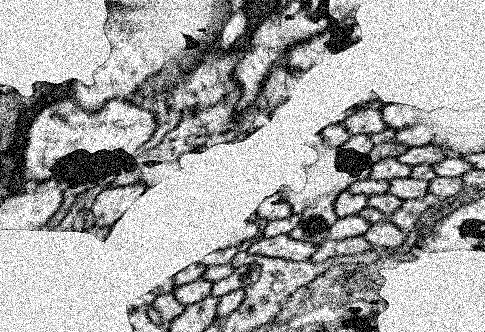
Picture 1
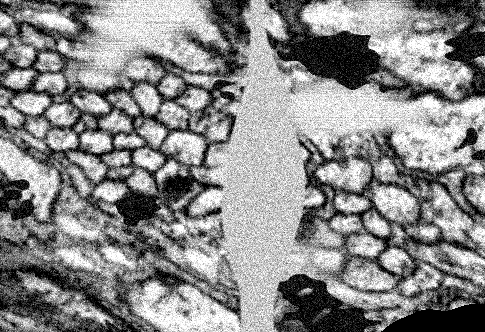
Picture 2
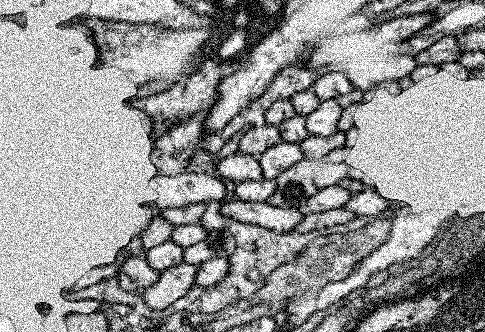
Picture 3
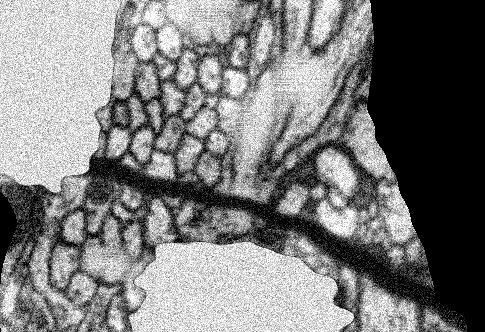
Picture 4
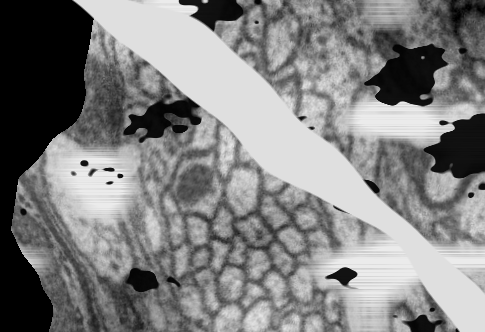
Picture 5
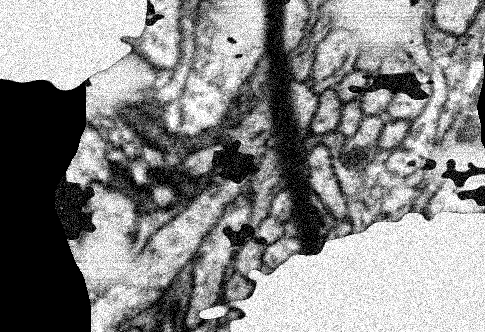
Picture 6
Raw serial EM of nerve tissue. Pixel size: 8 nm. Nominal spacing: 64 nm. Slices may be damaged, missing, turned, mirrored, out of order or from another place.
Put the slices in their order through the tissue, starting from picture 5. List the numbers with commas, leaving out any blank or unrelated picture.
5, 4, 2, 6, 1, 3

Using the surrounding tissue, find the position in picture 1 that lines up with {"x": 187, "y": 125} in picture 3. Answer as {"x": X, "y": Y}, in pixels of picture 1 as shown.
{"x": 194, "y": 125}

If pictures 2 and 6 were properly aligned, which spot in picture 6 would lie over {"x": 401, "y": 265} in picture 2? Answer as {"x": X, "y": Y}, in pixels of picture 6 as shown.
{"x": 400, "y": 62}

